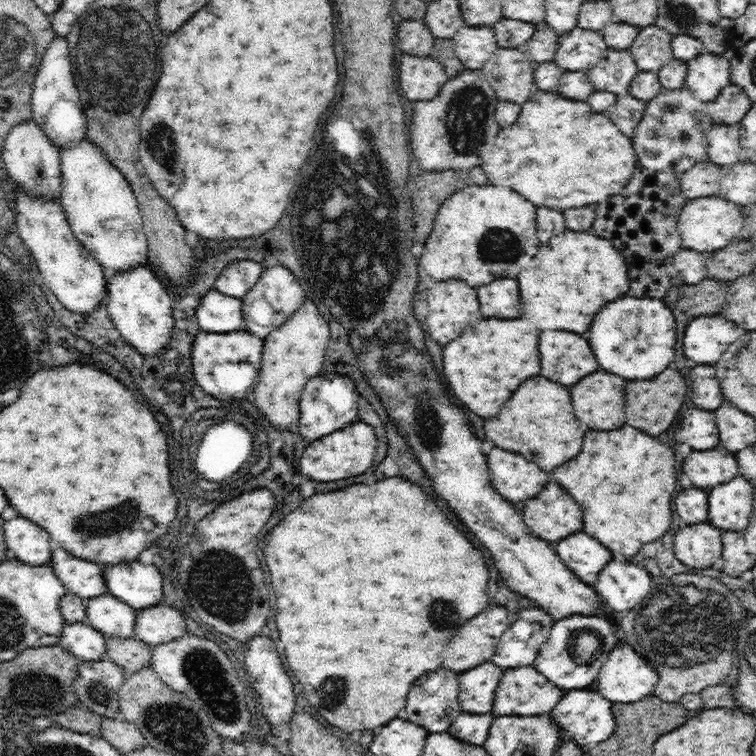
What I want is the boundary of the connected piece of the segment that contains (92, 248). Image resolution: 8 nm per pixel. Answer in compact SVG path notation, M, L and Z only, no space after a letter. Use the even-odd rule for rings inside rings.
M84 137L74 146L62 147L59 152L61 166L61 203L75 237L90 251L108 274L124 273L131 268L149 263L148 239L143 231L143 220L137 198L126 177L104 155L100 146Z

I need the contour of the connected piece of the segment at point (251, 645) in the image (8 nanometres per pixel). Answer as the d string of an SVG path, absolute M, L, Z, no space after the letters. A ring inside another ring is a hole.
M256 635L250 637L250 640L246 642L245 665L248 671L248 678L252 680L254 691L261 704L260 707L269 724L275 730L277 730L278 726L283 722L290 725L291 716L297 710L295 706L296 694L294 694L294 684L290 682L288 674L284 672L282 662L278 660L276 644L274 644L270 638L266 638L266 636Z

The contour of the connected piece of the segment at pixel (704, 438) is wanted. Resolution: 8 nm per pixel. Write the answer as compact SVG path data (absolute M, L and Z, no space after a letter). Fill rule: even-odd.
M690 408L678 422L676 438L690 444L694 450L716 448L719 441L719 430L716 430L716 414L708 410Z

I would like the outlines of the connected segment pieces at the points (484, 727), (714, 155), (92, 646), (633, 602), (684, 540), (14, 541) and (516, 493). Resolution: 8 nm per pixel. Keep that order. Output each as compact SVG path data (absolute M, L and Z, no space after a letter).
M490 712L488 714L460 714L460 718L456 718L456 722L448 728L448 732L454 738L460 738L468 744L482 746L484 740L488 738L492 720L494 716Z
M739 123L713 125L704 138L708 160L720 166L743 160L739 140Z
M87 622L65 623L58 644L81 661L92 662L106 657L106 638Z
M612 560L600 571L593 587L612 610L628 612L648 596L651 584L651 574L645 568Z
M707 520L702 524L686 526L676 532L674 552L676 558L690 568L711 567L722 554L722 530Z
M17 516L3 524L3 531L5 532L7 548L14 552L15 558L22 562L27 562L32 566L50 564L51 551L53 548L50 546L48 532L41 526L34 524L34 522L30 522L27 518Z
M492 448L492 452L488 454L488 468L494 488L505 499L518 505L530 497L534 498L548 482L546 474L534 462L528 462L520 454L514 454L514 452L508 452L502 448Z

